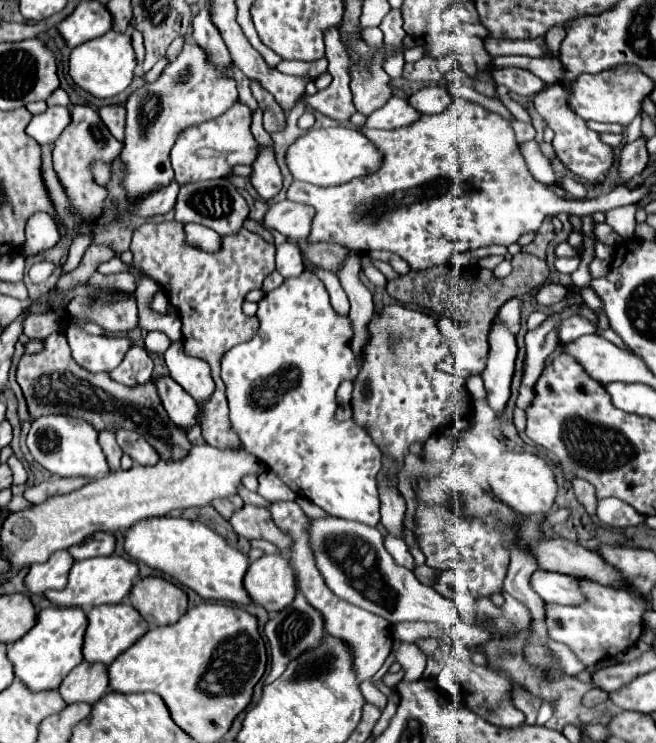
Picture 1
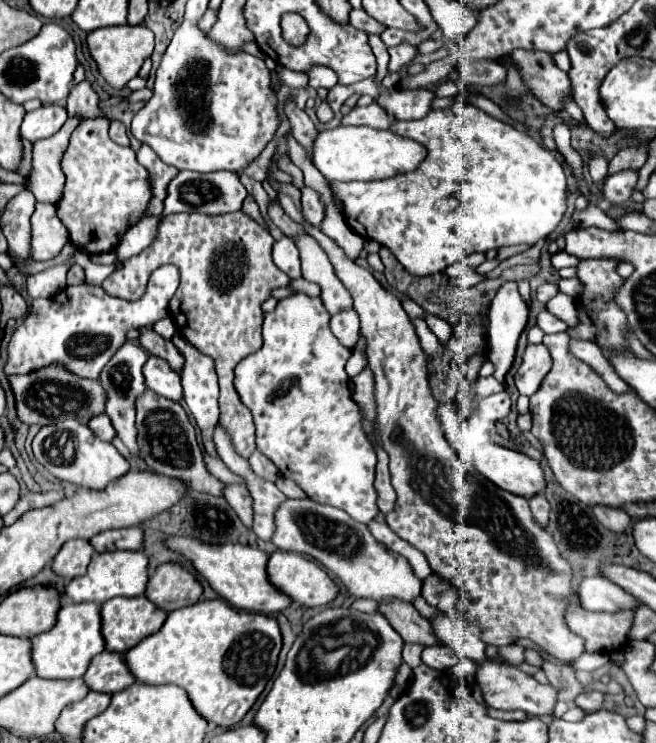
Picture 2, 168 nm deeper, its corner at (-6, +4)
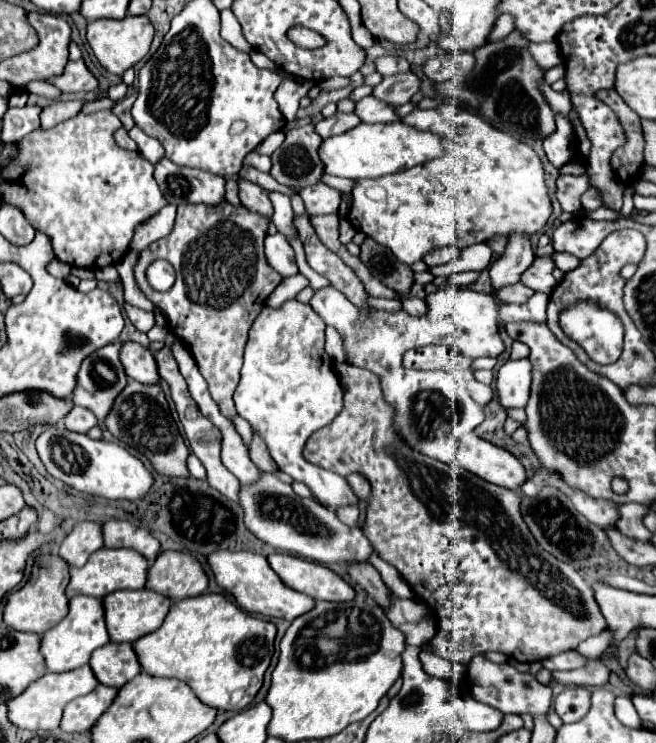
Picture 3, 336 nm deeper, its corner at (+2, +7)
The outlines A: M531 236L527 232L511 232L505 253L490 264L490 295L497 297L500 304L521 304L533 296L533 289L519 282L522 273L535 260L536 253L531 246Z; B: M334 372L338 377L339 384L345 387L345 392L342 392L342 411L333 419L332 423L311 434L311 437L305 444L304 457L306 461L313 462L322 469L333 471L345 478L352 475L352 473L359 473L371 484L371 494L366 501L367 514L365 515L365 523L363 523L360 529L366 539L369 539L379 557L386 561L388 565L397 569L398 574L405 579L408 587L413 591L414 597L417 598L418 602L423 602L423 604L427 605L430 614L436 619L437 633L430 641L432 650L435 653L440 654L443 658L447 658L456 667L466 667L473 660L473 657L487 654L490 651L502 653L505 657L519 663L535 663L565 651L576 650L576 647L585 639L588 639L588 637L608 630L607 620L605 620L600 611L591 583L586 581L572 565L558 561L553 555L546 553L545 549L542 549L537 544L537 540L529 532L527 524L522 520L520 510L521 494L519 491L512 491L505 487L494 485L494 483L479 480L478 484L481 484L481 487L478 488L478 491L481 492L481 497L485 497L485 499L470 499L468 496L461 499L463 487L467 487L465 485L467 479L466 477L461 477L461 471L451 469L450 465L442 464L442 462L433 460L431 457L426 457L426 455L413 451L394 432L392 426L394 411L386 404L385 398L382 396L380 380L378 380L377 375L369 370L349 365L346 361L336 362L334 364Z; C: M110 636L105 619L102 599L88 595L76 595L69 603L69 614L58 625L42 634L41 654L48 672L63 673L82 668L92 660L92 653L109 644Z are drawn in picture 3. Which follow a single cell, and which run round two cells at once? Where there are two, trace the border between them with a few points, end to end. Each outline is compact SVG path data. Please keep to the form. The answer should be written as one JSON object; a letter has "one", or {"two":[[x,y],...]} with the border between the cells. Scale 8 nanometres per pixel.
{"A":{"two":[[518,282],[507,284],[500,288],[492,288]]},"B":"one","C":"one"}

